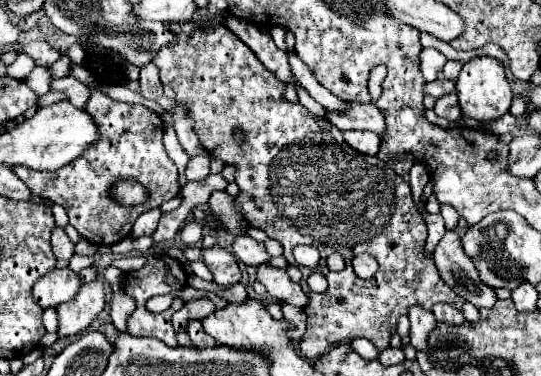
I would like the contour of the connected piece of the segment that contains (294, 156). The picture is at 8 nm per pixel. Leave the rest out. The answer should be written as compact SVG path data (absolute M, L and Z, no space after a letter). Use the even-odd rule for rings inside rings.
M184 23L184 25L170 25L170 29L174 31L178 45L162 47L162 51L154 57L152 63L160 69L160 81L162 81L162 85L172 87L174 93L176 93L176 99L178 99L182 105L186 105L188 115L190 115L190 119L194 121L194 131L196 131L198 137L200 137L200 145L208 151L208 155L220 159L224 165L234 165L234 167L236 167L236 179L234 179L234 181L236 181L236 185L240 187L240 193L234 197L234 205L238 205L238 213L242 213L242 217L244 217L252 227L258 227L258 229L262 229L268 237L278 239L278 241L282 243L282 247L284 247L284 257L288 259L290 265L296 265L296 261L294 261L294 257L292 257L292 247L294 247L294 245L300 245L300 243L308 243L308 245L316 247L316 249L320 251L322 261L324 261L328 255L336 253L336 251L338 251L338 253L344 257L344 261L346 261L346 269L340 271L340 273L328 271L326 263L320 263L320 265L314 267L314 269L320 269L320 271L326 275L326 279L328 279L328 291L324 291L324 293L314 293L314 291L308 289L306 279L308 279L308 275L314 273L314 269L310 269L310 267L300 267L300 271L302 271L302 281L300 281L300 285L302 285L304 293L310 297L310 303L308 303L308 307L304 309L304 313L306 313L306 333L304 333L304 337L302 337L302 341L300 341L300 353L302 353L302 357L306 357L306 359L316 359L316 357L320 357L322 353L326 353L328 347L334 347L334 345L340 345L340 343L350 343L350 341L354 341L356 337L366 337L366 339L370 339L370 341L382 351L382 349L388 347L390 335L396 331L398 317L400 317L400 315L406 315L410 305L422 305L422 307L426 307L426 309L432 309L434 303L440 303L440 301L442 301L442 303L450 303L450 305L462 309L462 301L464 301L464 299L458 297L458 295L442 281L442 277L438 277L436 265L434 265L432 259L426 257L426 253L424 253L426 225L424 225L424 221L422 221L422 217L420 217L420 213L418 213L418 209L416 209L416 205L414 205L414 201L412 201L412 193L410 193L408 183L406 183L388 163L380 161L378 157L368 157L368 155L362 155L362 153L350 149L350 145L346 145L346 141L342 141L342 133L340 133L334 125L330 125L324 117L314 117L314 115L308 113L308 109L306 109L304 105L292 103L292 101L284 99L284 89L286 89L286 85L280 83L280 81L274 77L274 73L270 73L270 71L258 61L258 57L254 57L252 49L246 47L246 45L242 45L242 41L238 41L238 37L236 37L234 33L230 33L230 31L226 29L224 23L216 23L216 25L208 27L208 29L196 29L194 23ZM236 127L240 127L240 129L244 131L244 135L246 135L246 139L244 139L242 143L236 143L234 137L232 137L232 133L234 133ZM358 253L370 253L370 255L378 261L380 269L376 271L376 275L374 275L372 279L360 279L360 277L356 277L356 273L354 273L354 269L352 269L352 259L354 259Z

